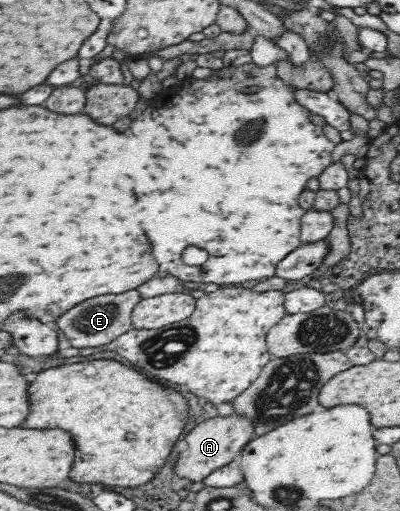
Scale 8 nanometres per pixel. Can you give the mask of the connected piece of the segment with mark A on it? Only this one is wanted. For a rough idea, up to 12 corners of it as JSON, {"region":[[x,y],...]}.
{"region":[[234,414],[184,438],[173,473],[192,483],[238,460],[251,421]]}

